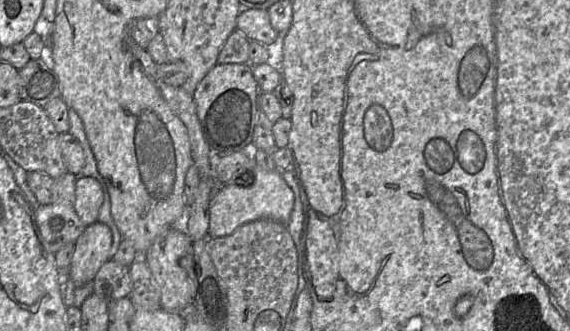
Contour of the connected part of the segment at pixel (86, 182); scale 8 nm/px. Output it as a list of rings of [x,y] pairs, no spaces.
[[[94,177],[76,179],[74,209],[85,226],[98,221],[103,201],[102,186]]]

